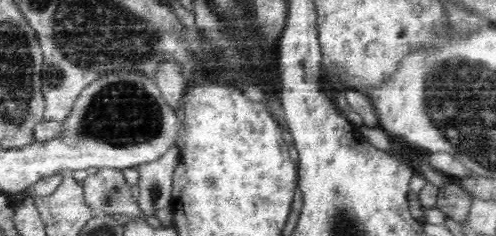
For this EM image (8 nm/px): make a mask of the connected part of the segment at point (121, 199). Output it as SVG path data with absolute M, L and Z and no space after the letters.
M102 168L97 173L90 174L84 181L81 181L83 196L86 205L98 211L114 215L122 214L129 217L140 215L140 206L136 198L132 196L131 187L126 183L125 177L116 168Z

